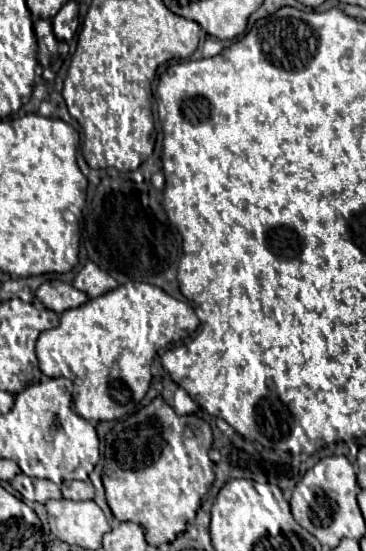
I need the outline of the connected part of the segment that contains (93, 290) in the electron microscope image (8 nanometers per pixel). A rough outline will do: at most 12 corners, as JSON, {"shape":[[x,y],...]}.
{"shape":[[94,262],[76,274],[72,284],[98,298],[118,282]]}

